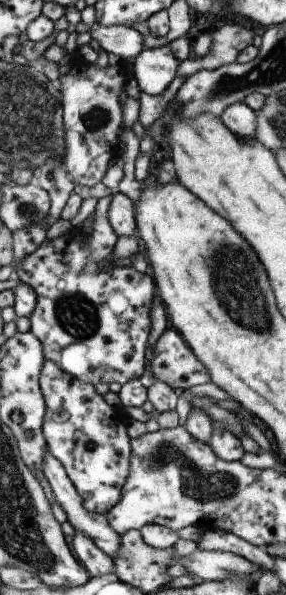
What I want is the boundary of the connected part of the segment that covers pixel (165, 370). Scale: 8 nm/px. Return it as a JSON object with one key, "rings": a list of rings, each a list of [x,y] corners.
{"rings":[[[172,329],[165,330],[153,349],[152,372],[174,390],[186,390],[211,382],[204,364]]]}

